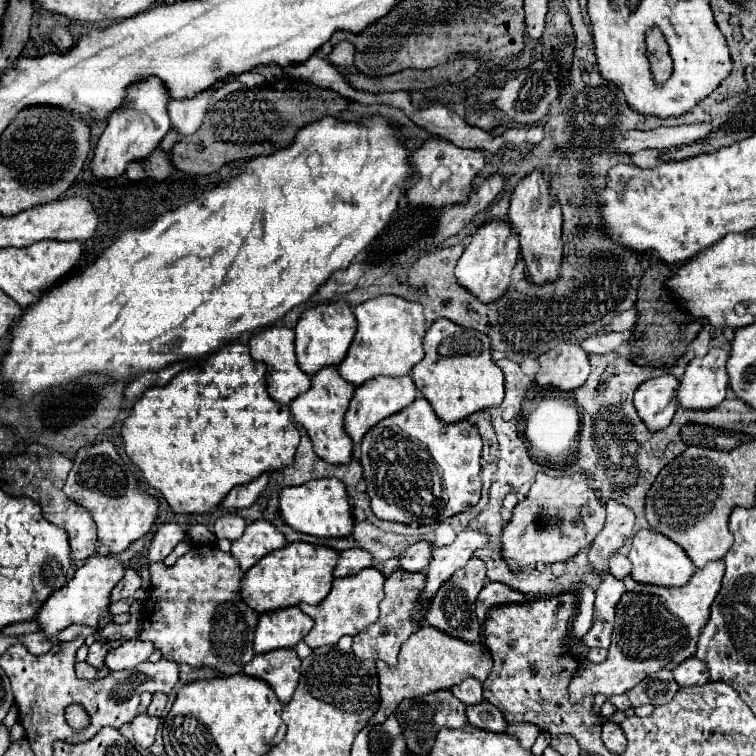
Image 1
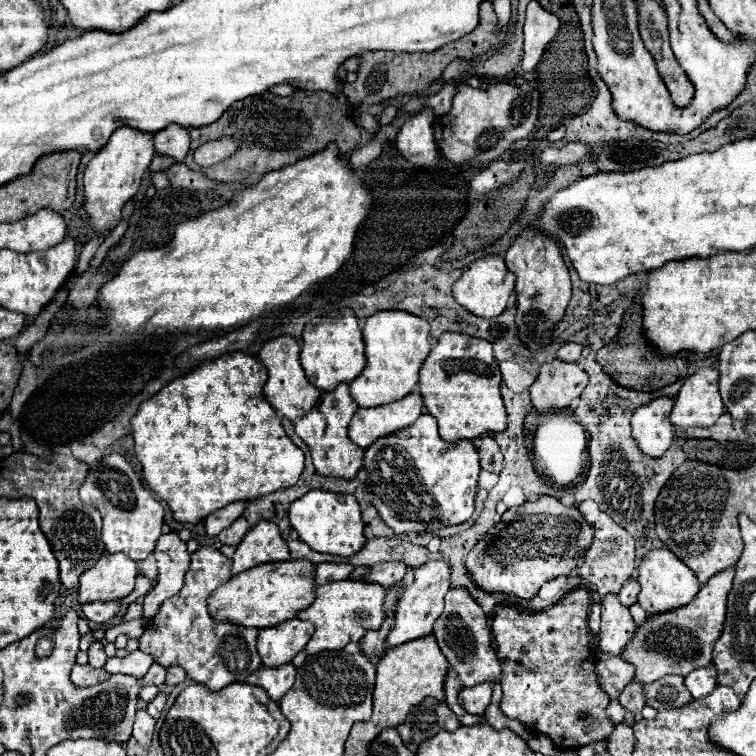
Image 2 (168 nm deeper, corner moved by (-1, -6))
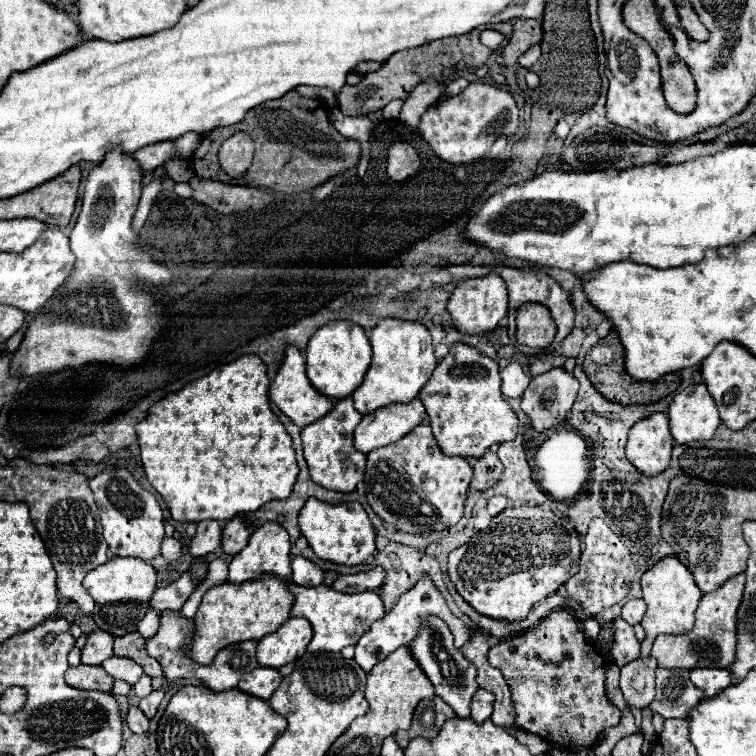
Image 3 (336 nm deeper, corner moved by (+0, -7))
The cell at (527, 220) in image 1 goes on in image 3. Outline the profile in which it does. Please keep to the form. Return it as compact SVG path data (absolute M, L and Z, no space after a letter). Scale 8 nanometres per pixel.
M503 266L503 268L499 268L499 276L505 280L507 292L509 292L509 312L507 312L507 318L509 318L509 330L511 330L511 334L513 334L513 320L515 320L517 308L521 304L525 304L525 302L537 302L537 304L547 306L549 312L551 312L551 318L553 318L553 322L557 326L557 336L555 336L551 348L557 348L565 340L565 336L571 332L573 318L575 318L575 312L573 312L573 306L569 302L569 296L561 288L561 284L557 280L553 280L549 274L541 274L541 270L533 270L533 268Z

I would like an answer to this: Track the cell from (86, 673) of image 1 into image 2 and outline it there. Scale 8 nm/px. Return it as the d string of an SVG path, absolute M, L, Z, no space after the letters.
M74 665L74 669L72 669L72 683L76 687L98 685L98 683L106 681L108 677L110 677L110 673L106 673L104 669L94 669L90 665Z

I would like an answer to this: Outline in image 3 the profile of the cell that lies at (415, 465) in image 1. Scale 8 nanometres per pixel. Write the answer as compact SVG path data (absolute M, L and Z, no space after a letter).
M421 424L403 436L403 440L367 454L367 502L383 522L401 532L423 534L455 526L463 516L469 482L471 466L467 460L443 456L429 424Z

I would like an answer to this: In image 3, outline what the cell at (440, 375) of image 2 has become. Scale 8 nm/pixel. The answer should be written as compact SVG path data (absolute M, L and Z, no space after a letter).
M457 344L451 350L455 352L437 364L419 398L429 414L431 430L443 454L481 458L491 444L501 444L517 436L517 416L501 394L499 366L471 346Z

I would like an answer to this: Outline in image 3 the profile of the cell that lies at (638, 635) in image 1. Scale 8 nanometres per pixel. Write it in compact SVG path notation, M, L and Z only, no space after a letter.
M745 574L735 576L735 580L729 580L723 584L723 588L703 594L699 608L695 612L695 626L689 634L677 634L677 636L667 636L659 634L653 642L651 656L659 660L659 666L665 668L725 668L729 670L731 664L735 662L735 646L737 646L737 610L743 598L743 588L745 588Z

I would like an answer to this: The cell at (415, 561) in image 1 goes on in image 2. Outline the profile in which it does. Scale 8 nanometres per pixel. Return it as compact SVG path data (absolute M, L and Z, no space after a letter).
M404 561L376 563L370 567L370 573L364 579L372 581L372 583L380 583L382 587L392 587L392 585L400 583L408 571L410 571L410 567Z

